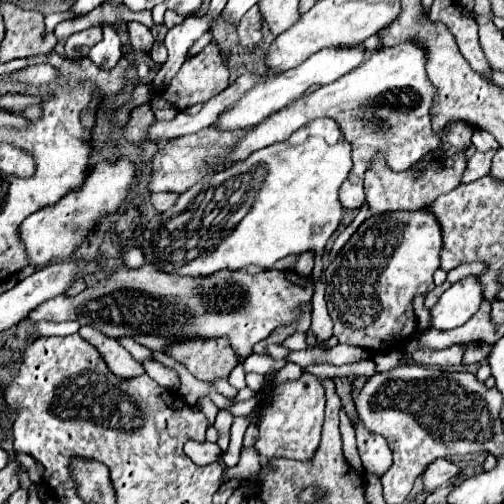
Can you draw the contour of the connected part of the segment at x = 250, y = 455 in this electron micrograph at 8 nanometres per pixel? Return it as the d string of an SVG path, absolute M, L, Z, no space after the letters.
M246 448L240 454L240 462L223 472L221 484L238 477L250 480L254 474L258 474L258 454L254 448Z

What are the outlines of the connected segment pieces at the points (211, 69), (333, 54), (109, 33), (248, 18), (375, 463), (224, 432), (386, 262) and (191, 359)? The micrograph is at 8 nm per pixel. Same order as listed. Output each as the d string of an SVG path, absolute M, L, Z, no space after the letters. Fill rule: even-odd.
M210 42L176 72L160 96L172 106L194 106L214 98L214 94L226 90L228 84L228 66L224 66L218 46Z
M362 46L344 48L344 50L332 50L332 48L320 50L320 52L312 54L298 68L292 68L292 70L288 70L284 74L278 74L272 80L262 80L262 82L254 84L254 88L250 88L242 98L238 98L230 108L226 108L212 126L218 128L218 130L226 130L226 132L248 128L248 126L256 126L266 116L278 112L278 108L284 108L290 100L294 100L294 96L300 96L302 92L306 92L310 86L330 84L330 82L338 80L340 76L344 76L346 72L352 72L358 64L362 64L362 60L364 60L364 48Z
M104 24L104 38L90 50L90 60L100 68L100 70L112 70L118 60L120 60L120 38L114 28Z
M252 6L240 20L238 24L238 36L240 36L240 44L246 48L252 48L256 44L260 44L262 40L262 32L260 32L260 10L258 6Z
M358 422L356 441L364 470L380 478L392 466L392 452L388 448L386 440L382 440L382 436L378 436L374 432L366 432L366 428L362 428L362 424Z
M220 410L218 416L216 416L216 422L214 422L214 428L220 432L220 440L218 440L218 446L222 452L228 450L228 438L230 438L230 424L232 424L232 414L226 412L226 410Z
M426 210L386 212L382 216L372 216L364 220L360 228L352 234L352 238L346 242L346 246L338 252L338 256L330 262L330 266L324 270L328 314L334 322L334 336L338 338L338 342L358 346L368 352L396 350L400 348L400 344L408 342L416 334L412 298L416 294L428 294L434 288L432 274L440 268L440 250L442 236L438 222L434 222L434 216Z
M210 338L210 340L182 340L166 348L170 358L184 364L192 376L204 382L214 382L228 378L230 372L238 366L240 356L232 350L228 338Z

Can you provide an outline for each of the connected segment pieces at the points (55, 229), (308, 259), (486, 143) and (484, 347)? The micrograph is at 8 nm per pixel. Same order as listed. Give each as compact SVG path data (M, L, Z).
M120 160L118 164L102 162L94 172L90 172L78 192L70 192L64 196L62 202L38 210L36 214L28 216L20 226L22 242L26 244L26 252L30 260L36 266L48 264L52 258L66 258L74 252L76 246L80 246L90 230L94 228L94 222L102 216L110 216L118 210L118 206L124 202L130 184L134 178L134 166L128 160Z
M307 251L302 253L297 258L294 271L301 276L308 276L314 267L315 253Z
M476 130L476 132L474 132L474 140L472 140L472 144L476 146L478 152L488 152L488 150L496 150L496 148L500 148L500 144L498 144L488 132L482 132L482 130Z
M468 343L465 346L462 365L482 364L487 361L492 345L486 343Z

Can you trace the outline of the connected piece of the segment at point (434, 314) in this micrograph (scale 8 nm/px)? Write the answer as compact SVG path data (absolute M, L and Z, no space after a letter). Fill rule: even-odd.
M466 276L454 286L450 286L444 296L430 308L430 328L434 330L452 330L468 322L474 312L478 312L478 304L484 300L482 288L476 276Z

